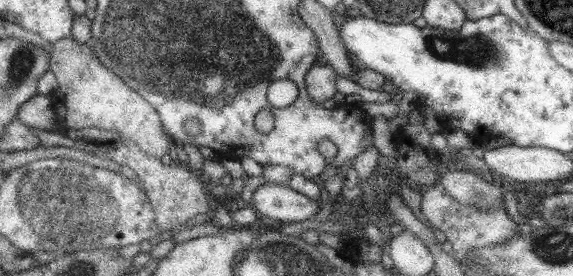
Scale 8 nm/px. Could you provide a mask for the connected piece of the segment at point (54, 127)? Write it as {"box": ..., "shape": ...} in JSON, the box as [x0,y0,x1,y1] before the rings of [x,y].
{"box":[16,93,60,131],"shape":[[[38,93],[18,106],[16,118],[28,128],[34,127],[45,131],[58,131],[60,128],[52,100]]]}

